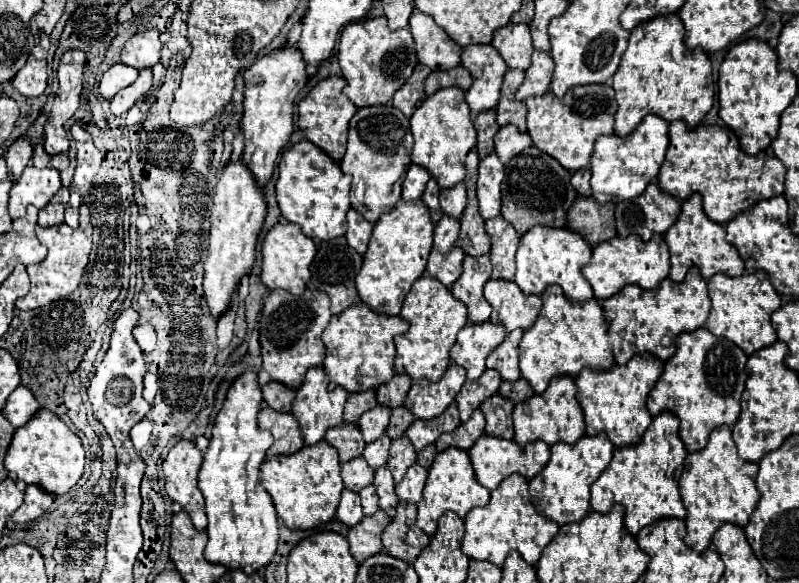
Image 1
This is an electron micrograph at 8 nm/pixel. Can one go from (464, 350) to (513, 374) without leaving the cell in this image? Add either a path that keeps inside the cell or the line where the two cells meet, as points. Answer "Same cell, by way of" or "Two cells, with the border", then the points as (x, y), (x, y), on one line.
Two cells, with the border (487, 369), (486, 360), (488, 359), (490, 352), (496, 346), (499, 346), (499, 343), (503, 342), (503, 339), (506, 337), (507, 332)

